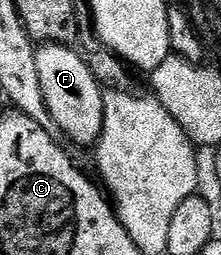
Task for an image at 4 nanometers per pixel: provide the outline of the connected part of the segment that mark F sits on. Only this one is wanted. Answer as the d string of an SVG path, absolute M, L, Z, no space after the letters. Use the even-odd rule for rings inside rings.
M46 44L37 47L38 78L42 78L42 94L46 94L46 106L50 110L54 122L58 122L58 126L62 126L65 137L69 141L72 139L76 144L92 146L97 143L103 132L103 94L105 89L94 78L87 59L83 55L79 56L75 52L76 50L75 47L66 44Z

